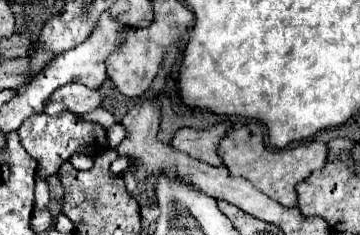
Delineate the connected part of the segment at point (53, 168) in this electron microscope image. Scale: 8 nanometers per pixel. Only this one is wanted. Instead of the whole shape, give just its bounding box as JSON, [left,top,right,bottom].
[20,111,106,181]

